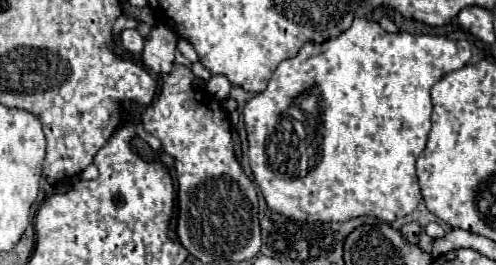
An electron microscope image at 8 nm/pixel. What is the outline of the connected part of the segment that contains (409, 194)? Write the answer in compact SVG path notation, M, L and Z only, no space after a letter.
M356 17L350 25L350 29L342 31L338 37L328 39L324 43L306 43L296 57L286 59L278 65L272 79L268 81L268 87L252 97L248 101L248 109L244 109L244 125L248 133L250 143L250 167L254 173L254 179L272 211L278 211L280 215L286 215L288 219L298 221L346 221L354 217L376 217L380 221L396 221L408 213L412 213L420 199L420 187L416 177L416 159L424 151L426 137L430 131L430 115L432 115L432 99L430 89L434 83L438 83L444 75L450 71L462 69L470 59L470 43L460 39L452 41L446 37L432 37L432 35L410 35L410 33L386 33L376 21L370 21L366 17Z

